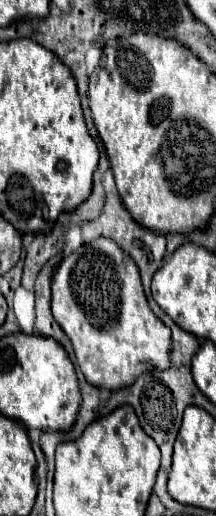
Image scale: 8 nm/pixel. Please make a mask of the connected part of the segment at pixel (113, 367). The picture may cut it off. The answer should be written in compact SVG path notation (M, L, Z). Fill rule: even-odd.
M96 238L90 244L80 246L76 252L68 254L52 274L52 314L60 328L72 342L76 362L84 374L84 378L96 386L106 390L120 390L124 386L134 384L134 380L152 368L164 370L170 366L170 328L162 324L162 320L150 310L138 266L130 256L126 256L118 244L110 238Z

